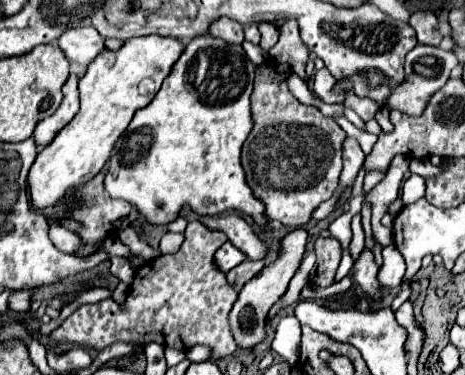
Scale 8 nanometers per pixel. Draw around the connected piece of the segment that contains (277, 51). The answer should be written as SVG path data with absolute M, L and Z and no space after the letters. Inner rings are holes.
M291 20L279 26L279 40L273 48L269 48L269 58L281 64L289 64L291 72L299 78L305 78L305 64L307 64L309 50L301 44L297 24Z

